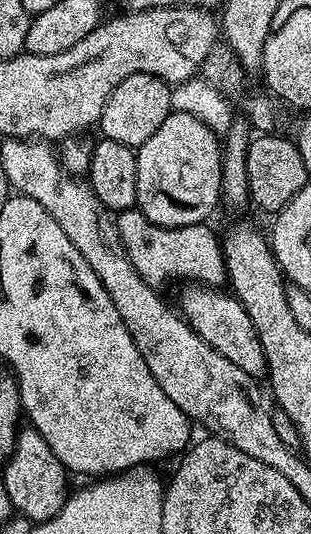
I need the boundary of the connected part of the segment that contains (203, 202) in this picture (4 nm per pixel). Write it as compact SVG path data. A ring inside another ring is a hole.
M172 111L168 115L168 119L164 119L164 123L160 123L160 127L156 127L156 132L152 136L150 136L150 138L147 139L147 141L145 141L143 145L137 146L136 152L138 155L138 174L136 175L136 195L138 196L138 203L136 208L138 208L138 210L140 210L140 212L144 214L147 219L149 219L149 221L151 221L152 223L156 223L160 227L188 227L189 225L201 225L207 220L206 216L208 216L214 208L219 208L220 198L222 196L222 158L224 156L224 149L223 146L220 144L219 134L214 133L213 130L207 127L200 119L196 117L196 115Z

